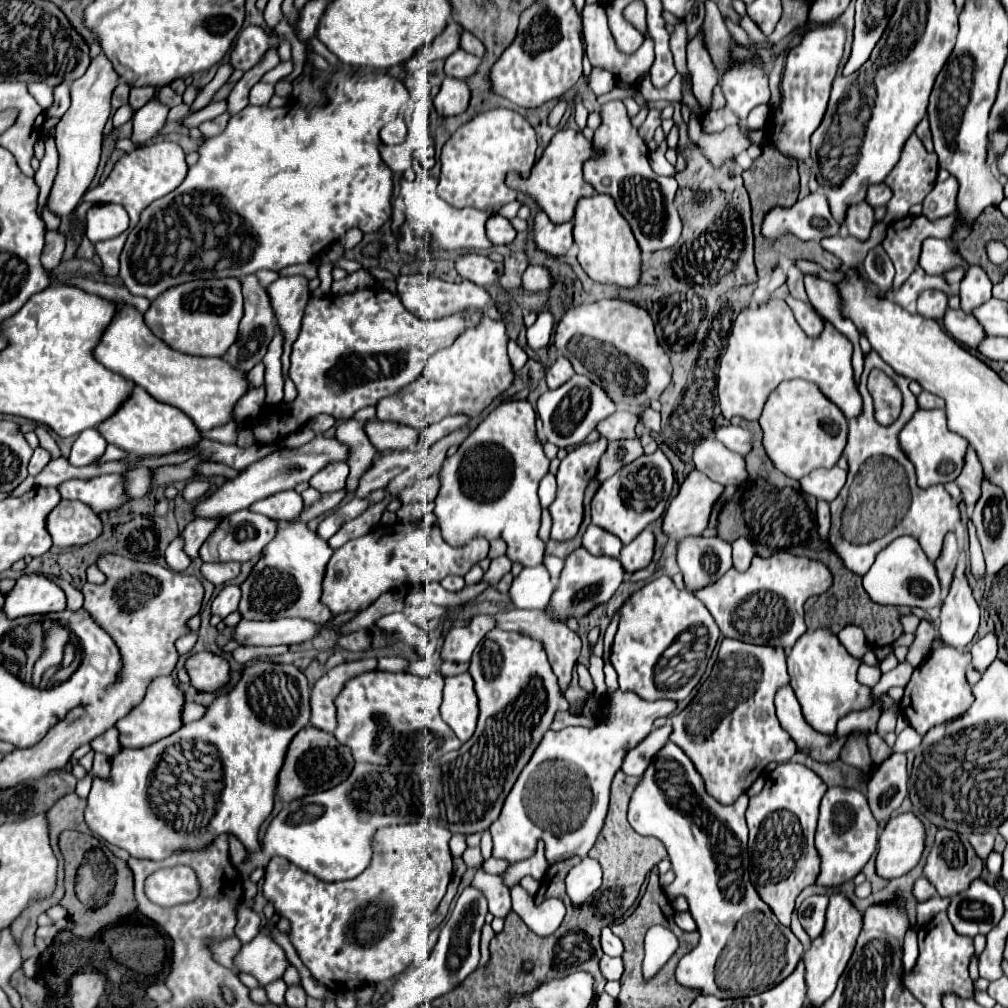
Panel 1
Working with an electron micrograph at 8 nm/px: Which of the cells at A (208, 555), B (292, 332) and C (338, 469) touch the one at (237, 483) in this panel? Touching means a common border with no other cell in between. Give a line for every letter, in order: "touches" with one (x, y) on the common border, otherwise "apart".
A: touches (234, 513)
B: apart
C: touches (325, 466)

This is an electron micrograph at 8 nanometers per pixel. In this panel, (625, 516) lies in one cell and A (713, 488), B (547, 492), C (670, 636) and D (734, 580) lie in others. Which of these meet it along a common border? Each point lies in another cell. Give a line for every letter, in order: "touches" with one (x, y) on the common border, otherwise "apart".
A: touches (666, 508)
B: apart
C: apart
D: apart

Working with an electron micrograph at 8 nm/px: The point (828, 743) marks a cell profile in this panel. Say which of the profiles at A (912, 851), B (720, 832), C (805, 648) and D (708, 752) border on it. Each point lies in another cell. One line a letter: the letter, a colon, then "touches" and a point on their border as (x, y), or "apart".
A: apart
B: apart
C: touches (804, 716)
D: touches (779, 721)

